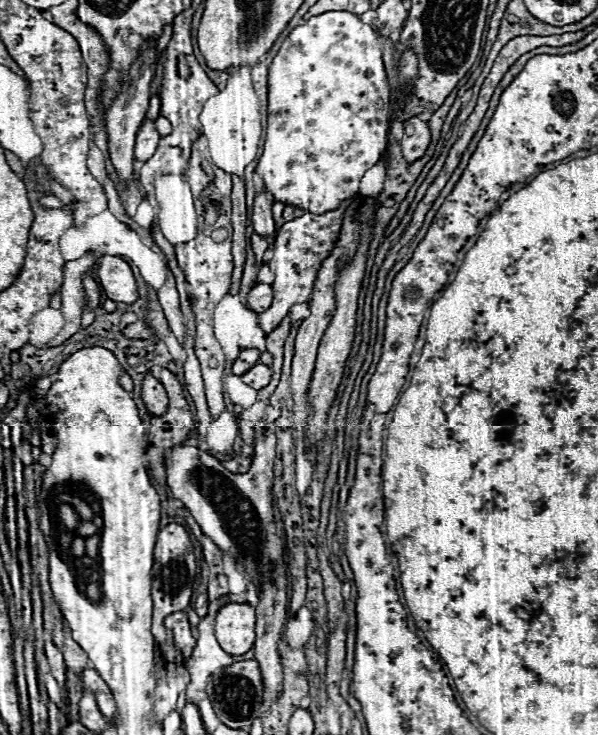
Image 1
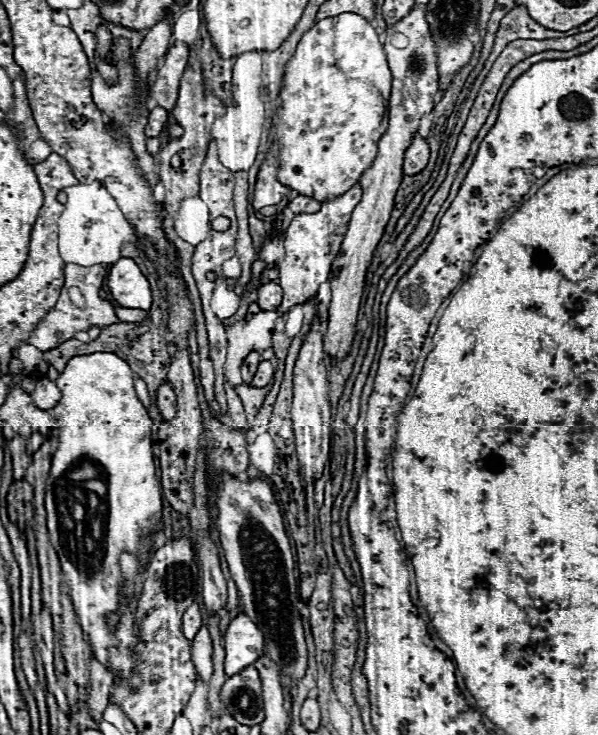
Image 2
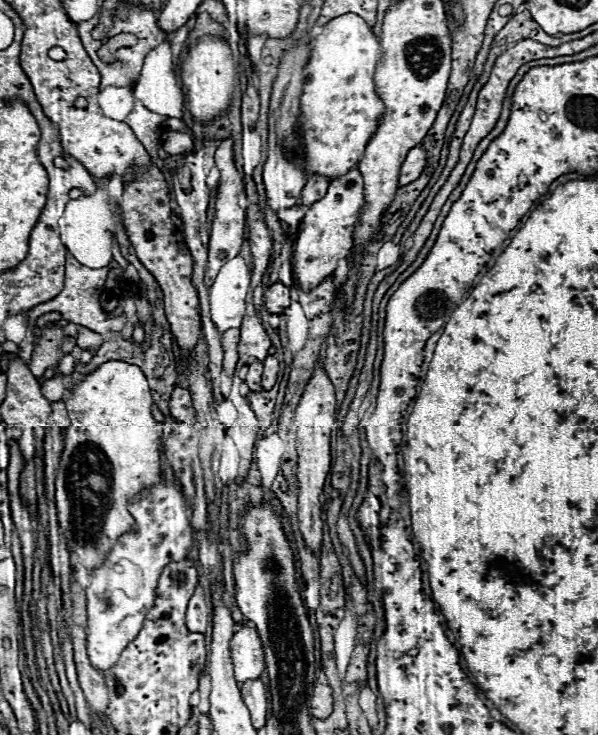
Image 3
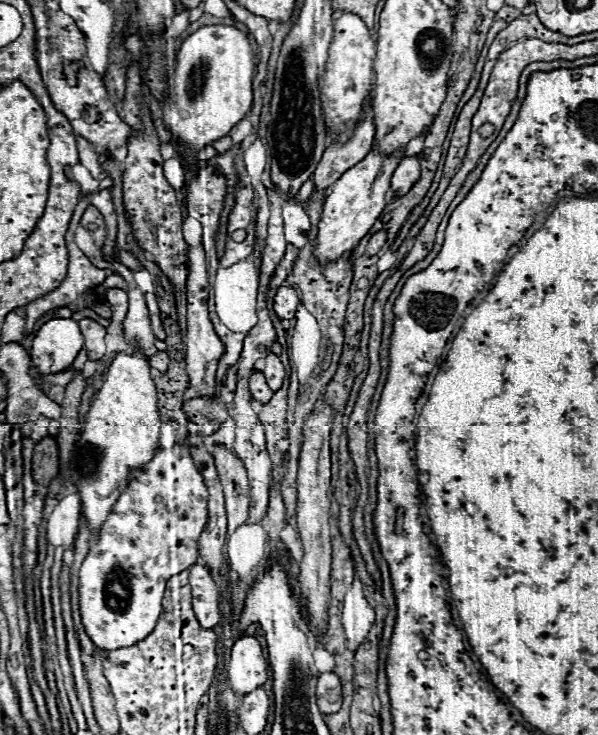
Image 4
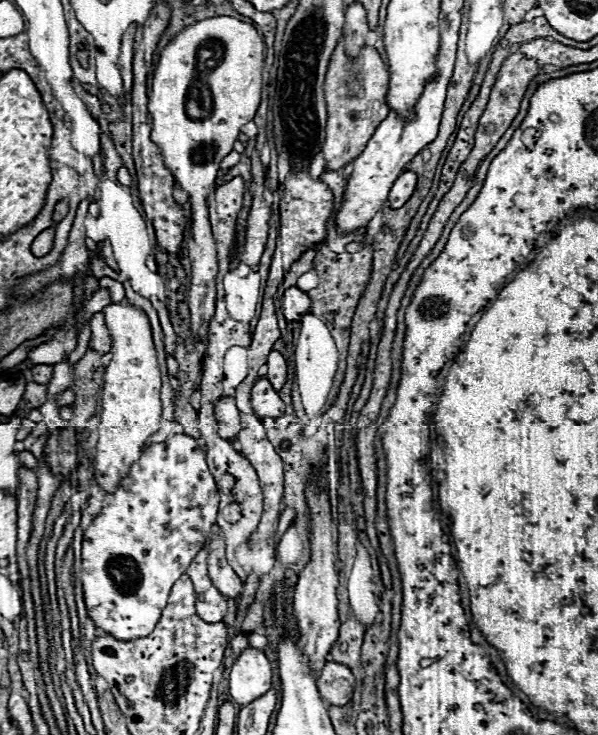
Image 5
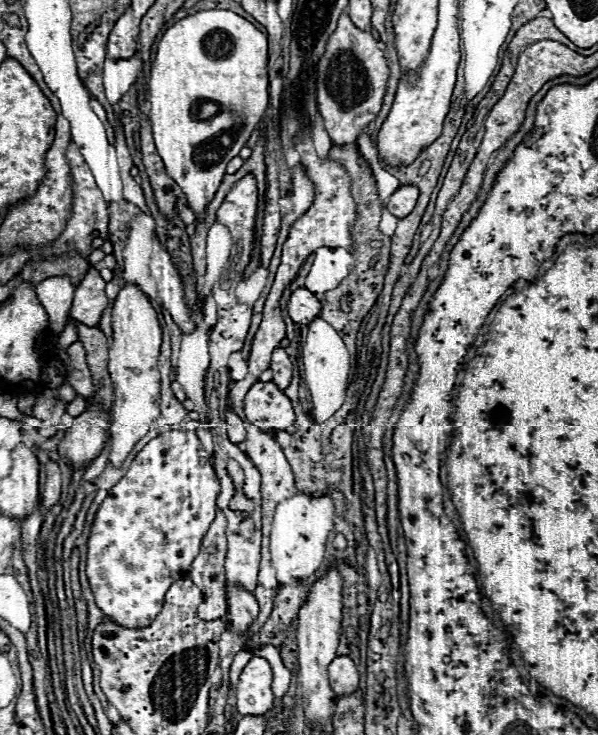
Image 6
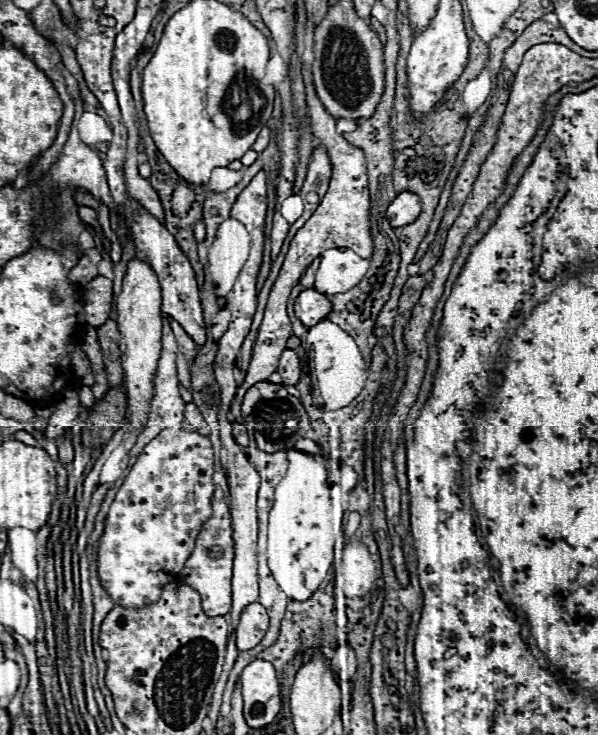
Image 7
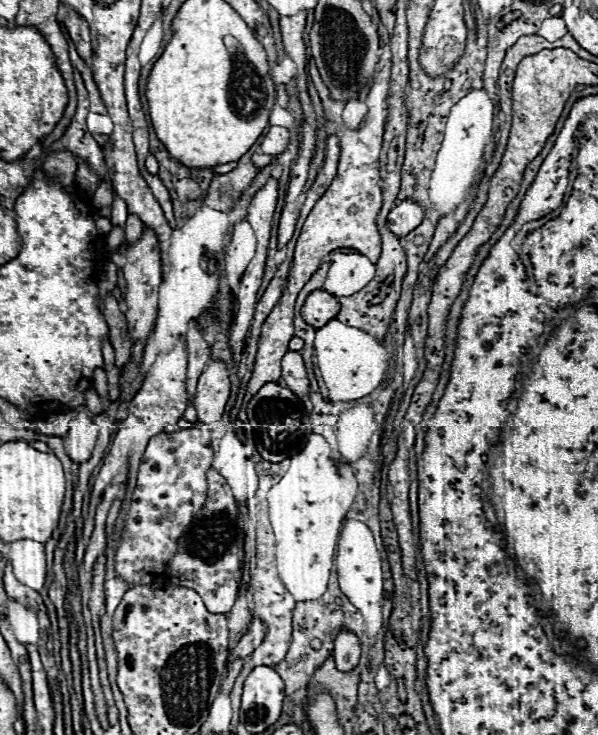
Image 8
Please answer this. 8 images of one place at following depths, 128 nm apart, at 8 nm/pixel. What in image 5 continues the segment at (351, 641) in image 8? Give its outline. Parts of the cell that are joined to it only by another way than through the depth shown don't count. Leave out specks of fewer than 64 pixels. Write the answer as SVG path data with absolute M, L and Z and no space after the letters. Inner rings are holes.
M328 662L318 678L318 692L322 700L332 706L344 706L350 702L354 690L354 676L348 666L338 662Z

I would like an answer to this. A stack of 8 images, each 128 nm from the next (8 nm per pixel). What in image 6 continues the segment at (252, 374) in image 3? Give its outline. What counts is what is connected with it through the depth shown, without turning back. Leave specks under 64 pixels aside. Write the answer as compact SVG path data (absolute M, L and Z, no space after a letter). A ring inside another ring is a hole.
M256 382L248 390L244 400L244 414L248 422L260 426L260 430L268 434L274 434L278 430L296 430L296 414L292 410L290 398L284 396L284 392L280 392L274 382Z

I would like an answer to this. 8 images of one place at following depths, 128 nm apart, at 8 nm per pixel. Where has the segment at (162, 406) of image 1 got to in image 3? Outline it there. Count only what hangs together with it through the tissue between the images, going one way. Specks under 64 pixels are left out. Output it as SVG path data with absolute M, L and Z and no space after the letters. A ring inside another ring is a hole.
M174 388L172 396L170 396L170 402L168 402L168 408L170 408L170 416L176 422L192 422L192 424L196 422L196 418L194 418L196 414L194 414L188 390Z

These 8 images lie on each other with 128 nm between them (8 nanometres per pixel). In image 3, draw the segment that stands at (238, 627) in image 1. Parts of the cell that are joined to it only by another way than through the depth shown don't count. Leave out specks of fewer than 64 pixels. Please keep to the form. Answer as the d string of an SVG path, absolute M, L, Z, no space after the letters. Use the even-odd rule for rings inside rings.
M242 626L232 638L232 664L234 678L238 682L246 682L258 678L264 670L264 648L258 632L254 628Z

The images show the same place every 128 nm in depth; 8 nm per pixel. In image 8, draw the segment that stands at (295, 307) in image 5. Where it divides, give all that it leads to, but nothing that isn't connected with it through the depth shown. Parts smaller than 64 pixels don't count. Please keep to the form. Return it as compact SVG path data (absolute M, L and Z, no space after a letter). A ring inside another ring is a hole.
M314 290L302 306L304 322L314 328L320 328L324 326L324 322L334 320L338 312L340 312L340 302L324 290Z

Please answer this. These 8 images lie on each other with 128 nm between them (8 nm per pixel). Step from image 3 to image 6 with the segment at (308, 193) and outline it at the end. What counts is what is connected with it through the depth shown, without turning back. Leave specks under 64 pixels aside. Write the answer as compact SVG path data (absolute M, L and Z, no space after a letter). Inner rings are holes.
M344 12L318 66L318 108L334 146L356 144L358 136L376 120L386 94L386 82L388 66L378 40L370 32L356 30Z

